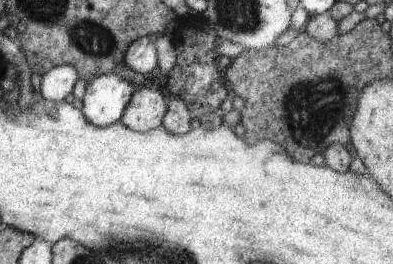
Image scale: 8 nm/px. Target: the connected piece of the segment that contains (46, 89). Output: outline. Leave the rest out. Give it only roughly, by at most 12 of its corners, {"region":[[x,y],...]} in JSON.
{"region":[[56,65],[40,76],[39,94],[62,101],[76,81],[74,67]]}

